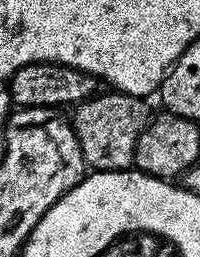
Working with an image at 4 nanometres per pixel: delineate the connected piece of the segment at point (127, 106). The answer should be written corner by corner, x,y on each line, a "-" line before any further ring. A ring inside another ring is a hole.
106,90
89,100
83,100
73,109
74,133
80,142
87,169
96,172
124,172
133,165
136,142
152,119
141,96

